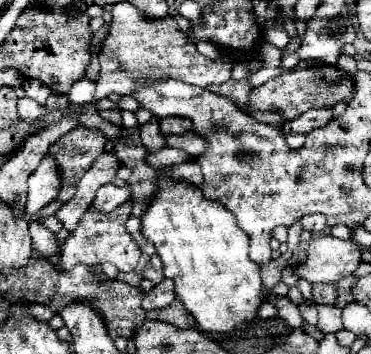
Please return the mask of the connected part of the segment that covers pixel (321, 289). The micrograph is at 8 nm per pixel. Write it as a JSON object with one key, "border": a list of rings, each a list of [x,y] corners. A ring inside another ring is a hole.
{"border":[[[313,284],[315,304],[335,304],[337,288],[333,284]]]}

